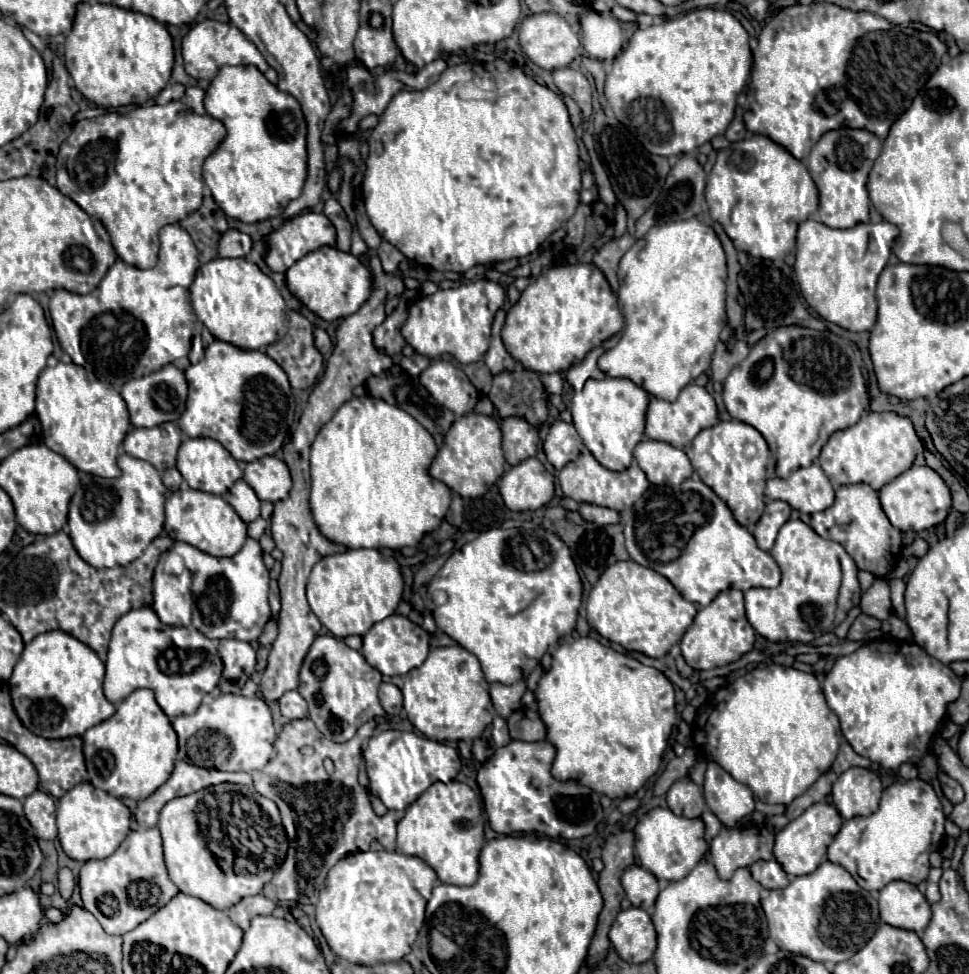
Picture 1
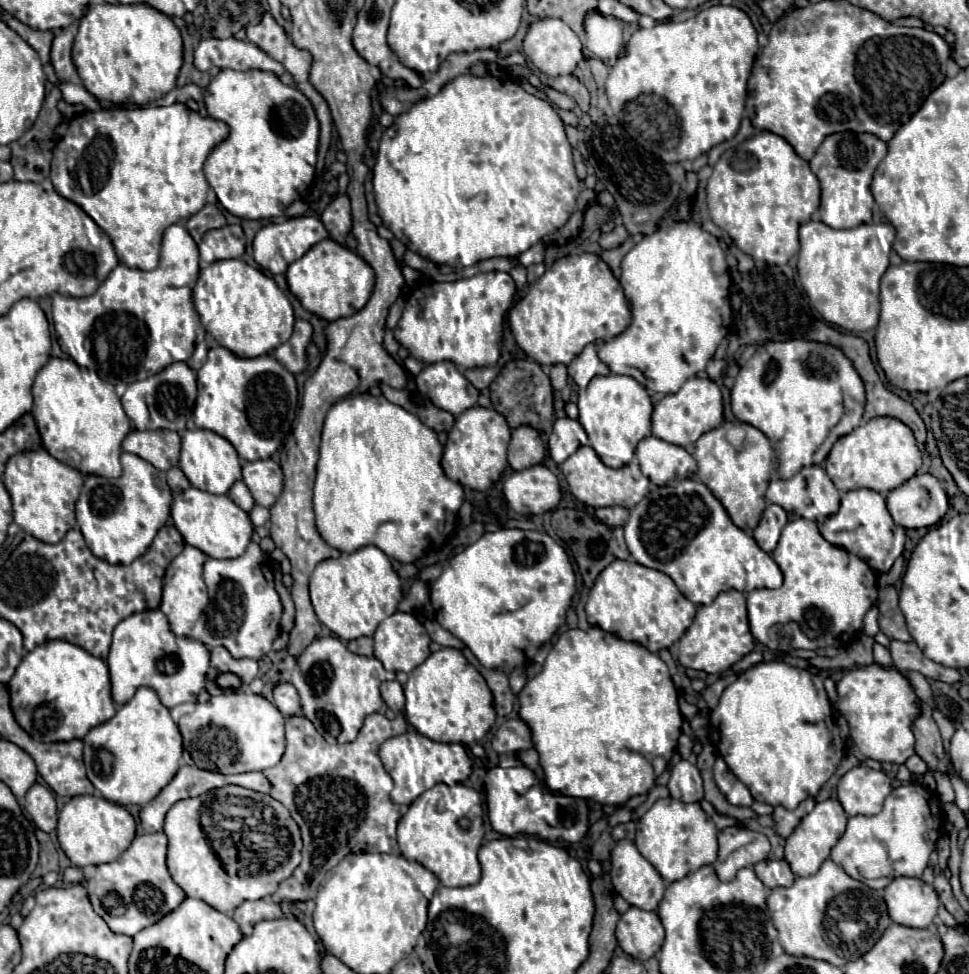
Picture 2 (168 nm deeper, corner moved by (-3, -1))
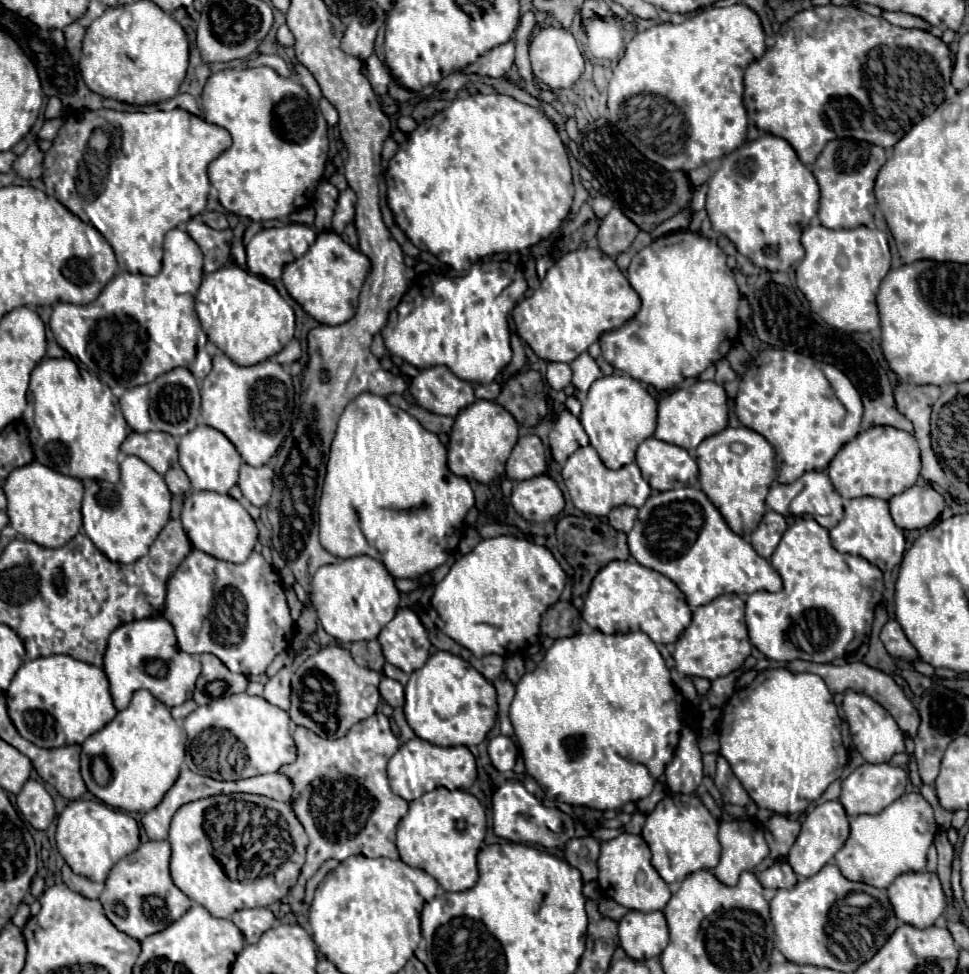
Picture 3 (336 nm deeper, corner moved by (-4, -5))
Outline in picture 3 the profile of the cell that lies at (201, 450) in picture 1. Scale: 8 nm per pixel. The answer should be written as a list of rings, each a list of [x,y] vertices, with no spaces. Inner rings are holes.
[[[200,424],[190,434],[186,434],[180,444],[180,466],[188,474],[192,482],[192,490],[212,490],[218,494],[228,494],[228,490],[238,482],[238,468],[242,464],[242,458],[234,444],[212,426]]]

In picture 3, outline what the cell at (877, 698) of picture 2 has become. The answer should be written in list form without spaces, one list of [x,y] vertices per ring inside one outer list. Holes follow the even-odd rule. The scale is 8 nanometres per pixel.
[[[848,690],[844,694],[842,708],[844,708],[846,720],[850,724],[850,734],[852,734],[852,740],[854,740],[854,748],[862,754],[862,758],[866,762],[872,762],[872,764],[890,762],[892,754],[904,752],[902,730],[898,728],[898,724],[894,722],[894,718],[878,702],[874,702],[868,696],[862,696],[862,694],[854,692],[854,690]]]

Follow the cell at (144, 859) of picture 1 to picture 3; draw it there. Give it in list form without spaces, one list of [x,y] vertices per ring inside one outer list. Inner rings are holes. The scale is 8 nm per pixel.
[[[168,840],[144,842],[138,850],[124,856],[110,872],[106,888],[100,896],[106,916],[110,922],[136,940],[144,940],[150,934],[156,934],[176,922],[182,914],[192,908],[192,900],[174,886],[170,878],[170,844]]]

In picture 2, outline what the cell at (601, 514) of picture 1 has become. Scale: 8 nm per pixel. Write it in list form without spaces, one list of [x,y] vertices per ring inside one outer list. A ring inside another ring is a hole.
[[[613,506],[613,508],[597,508],[595,516],[605,522],[607,526],[625,526],[625,522],[629,520],[629,510],[621,508],[621,506]]]

